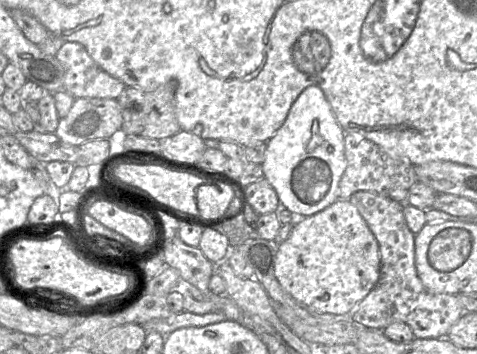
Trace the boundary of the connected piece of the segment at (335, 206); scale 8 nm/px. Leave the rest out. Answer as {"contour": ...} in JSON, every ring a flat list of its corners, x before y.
{"contour":[[338,199,324,210,301,219,293,226,288,238,277,246,274,274,286,292,312,310,350,316,378,282,379,244,357,208,348,199]]}

